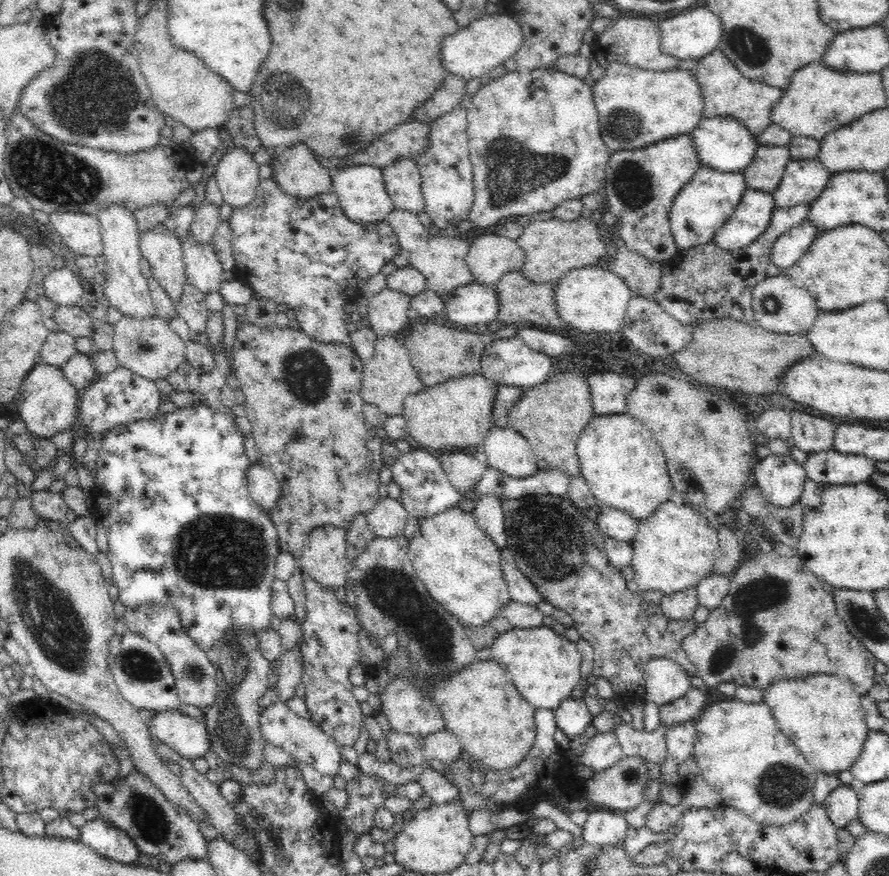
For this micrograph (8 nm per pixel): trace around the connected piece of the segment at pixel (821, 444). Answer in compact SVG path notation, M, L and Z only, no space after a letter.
M800 411L791 412L791 434L794 445L808 454L834 449L834 430L837 424L826 418Z

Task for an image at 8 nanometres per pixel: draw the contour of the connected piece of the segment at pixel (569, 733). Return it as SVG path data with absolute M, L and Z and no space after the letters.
M565 698L553 711L557 728L570 739L580 736L593 724L593 716L588 712L583 698Z

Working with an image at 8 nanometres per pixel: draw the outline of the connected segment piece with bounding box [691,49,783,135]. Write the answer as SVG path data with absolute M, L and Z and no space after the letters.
M720 49L713 50L710 54L703 56L691 72L701 88L704 100L704 117L731 116L741 122L754 135L759 135L766 126L772 123L772 108L782 98L782 88L774 88L768 84L746 78L726 58L726 55L720 52Z

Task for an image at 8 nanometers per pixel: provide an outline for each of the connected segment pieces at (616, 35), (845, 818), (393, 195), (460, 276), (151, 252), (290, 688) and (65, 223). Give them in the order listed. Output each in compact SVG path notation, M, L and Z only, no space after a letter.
M626 15L614 20L613 26L606 28L602 34L595 37L591 45L592 55L604 68L610 63L638 66L642 70L654 72L677 68L679 59L661 51L660 38L662 38L660 37L660 28L656 21L654 22L646 16Z
M840 785L829 792L822 804L826 814L837 829L846 828L855 818L859 818L857 785Z
M400 157L381 169L386 192L396 209L416 214L424 210L421 174L414 160Z
M430 236L428 248L418 252L409 252L409 267L417 270L426 281L426 288L433 290L438 296L446 298L455 288L474 283L474 277L466 264L465 258L470 248L470 243L460 238Z
M158 223L154 228L148 228L146 232L140 233L139 247L142 256L150 263L153 277L167 292L170 300L176 303L176 300L180 300L180 296L184 292L184 285L188 281L185 273L181 240L174 236L163 223Z
M294 646L292 650L281 654L280 667L277 671L278 681L274 686L278 699L286 702L296 694L296 686L301 683L303 674L303 656L301 648Z
M49 212L48 216L50 224L73 254L91 257L103 254L102 227L96 214Z

